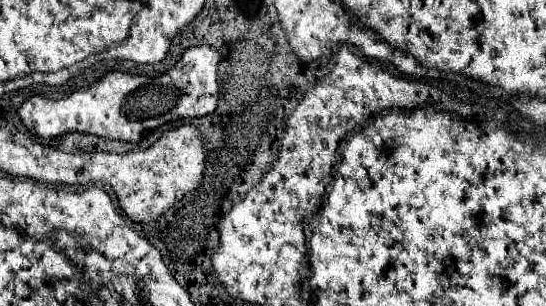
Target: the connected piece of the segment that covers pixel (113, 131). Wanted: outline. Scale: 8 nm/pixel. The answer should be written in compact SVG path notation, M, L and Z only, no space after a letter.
M214 46L188 48L172 70L158 78L110 72L88 88L80 88L66 98L50 100L44 96L28 98L18 114L24 126L42 138L56 138L66 132L86 132L110 140L140 142L144 132L152 132L180 118L200 118L218 106L218 64L222 54Z

